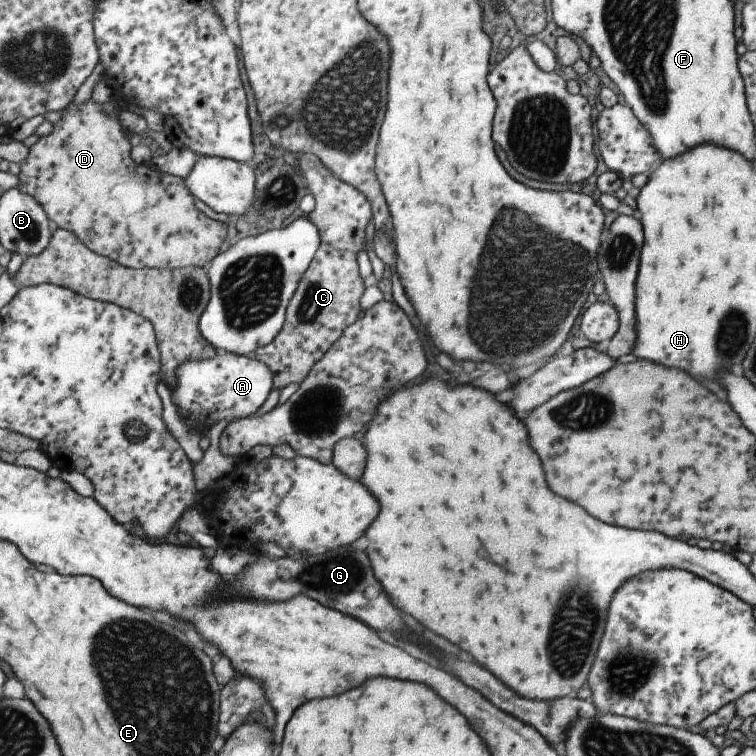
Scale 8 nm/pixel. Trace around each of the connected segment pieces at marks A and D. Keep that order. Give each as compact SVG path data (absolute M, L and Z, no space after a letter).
M215 352L208 359L187 359L174 370L170 401L189 430L205 434L219 420L242 419L255 414L272 390L271 371L251 356Z
M91 99L82 104L69 103L64 109L61 119L52 124L50 133L38 140L28 148L28 155L20 162L20 172L17 175L17 188L28 194L46 214L48 220L53 221L57 228L65 229L72 232L79 241L81 241L91 252L99 256L107 256L109 260L117 262L130 269L162 269L162 268L179 268L186 266L198 266L209 264L219 252L219 246L227 236L227 225L208 216L205 216L195 205L194 196L190 195L185 188L182 178L178 176L159 176L153 162L143 164L134 163L130 157L129 132L122 129L117 123L118 108L114 104L93 103Z

